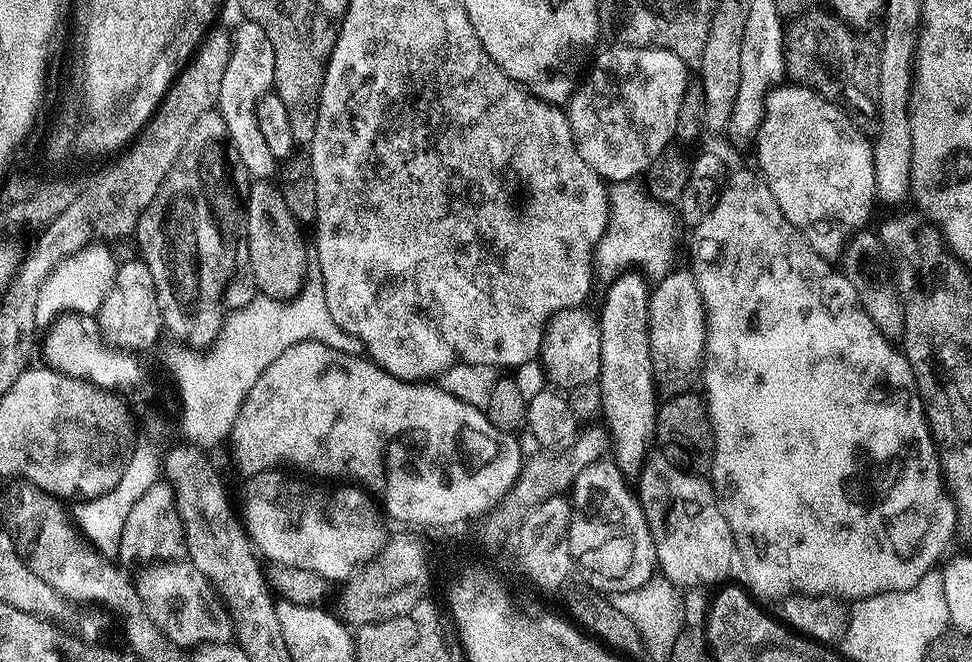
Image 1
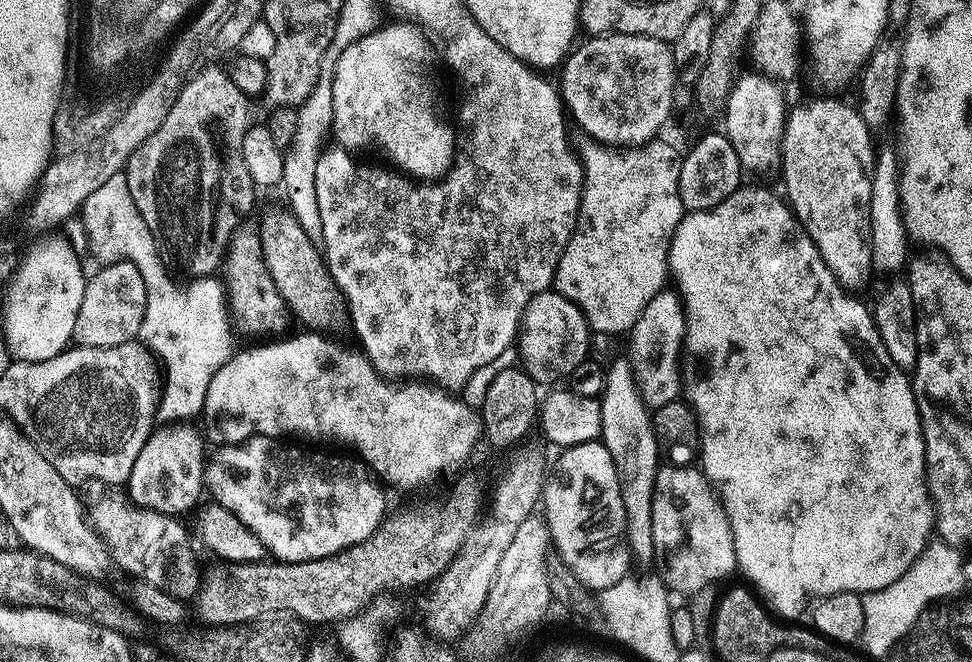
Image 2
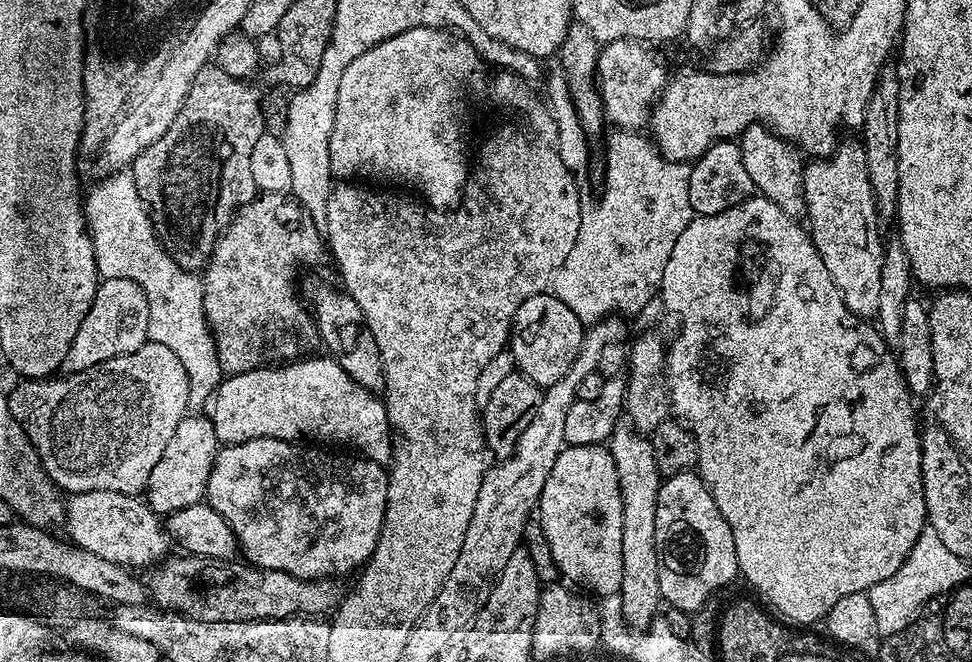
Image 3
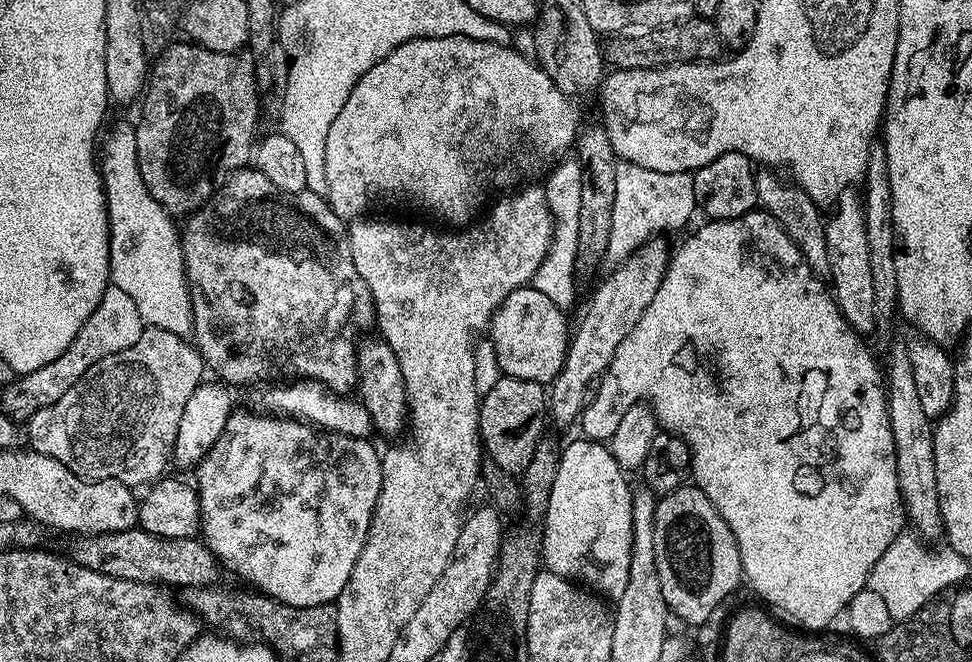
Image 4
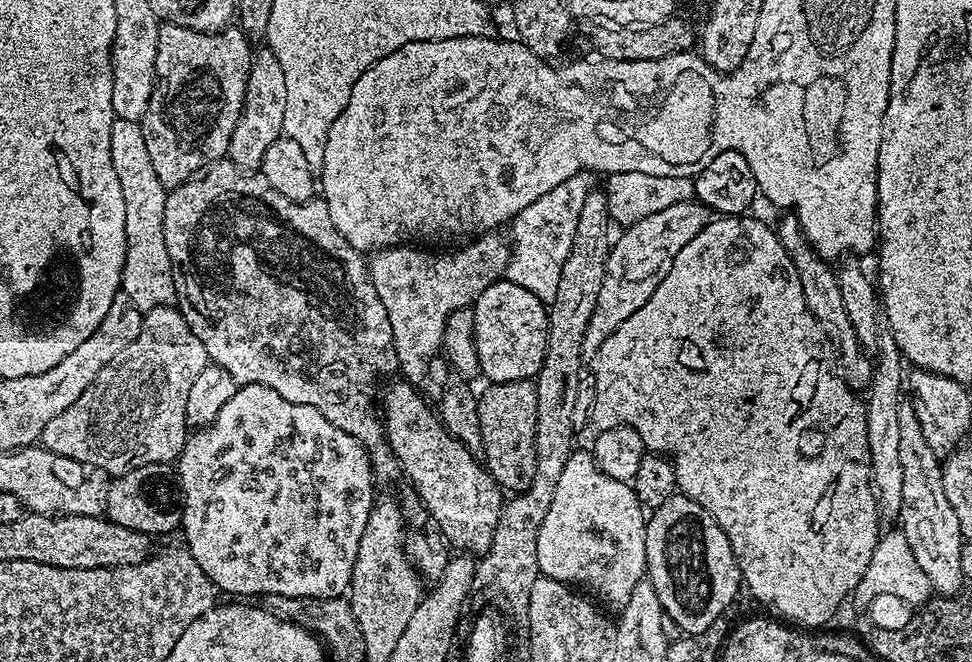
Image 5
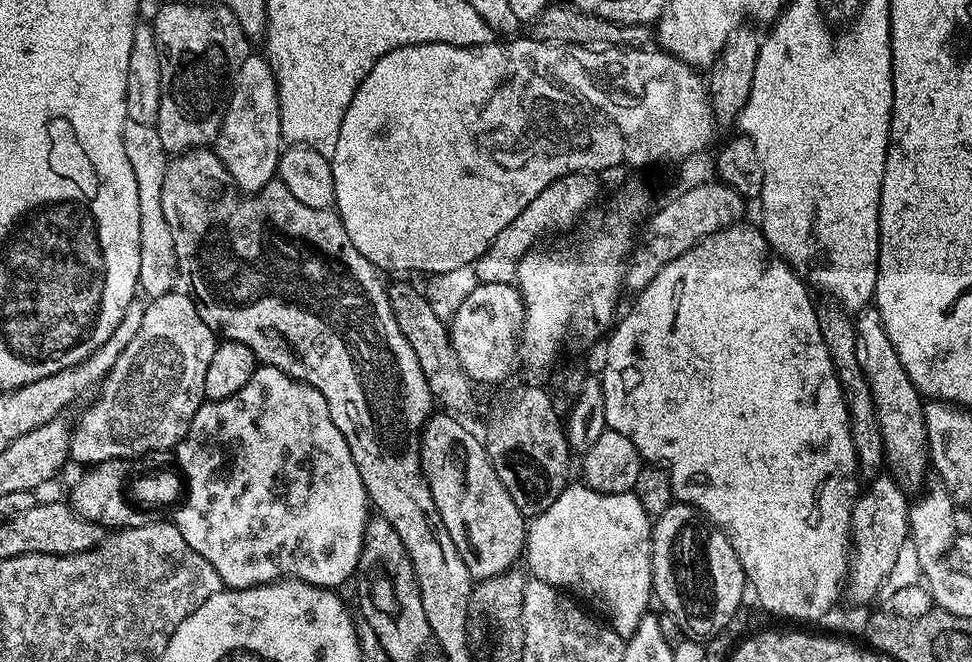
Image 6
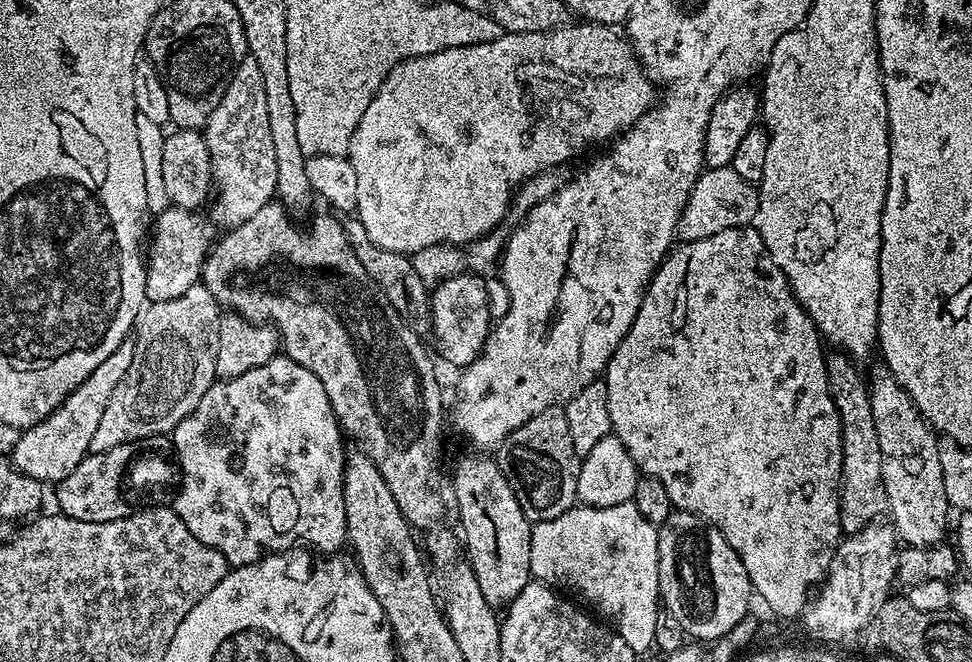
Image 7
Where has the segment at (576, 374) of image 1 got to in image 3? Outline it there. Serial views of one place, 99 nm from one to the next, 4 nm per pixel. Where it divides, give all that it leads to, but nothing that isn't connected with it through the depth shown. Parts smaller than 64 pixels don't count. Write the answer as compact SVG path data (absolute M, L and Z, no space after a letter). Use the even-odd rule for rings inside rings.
M545 290L526 298L512 319L510 351L516 359L516 368L541 390L554 386L554 382L568 373L574 358L578 358L585 331L585 321L580 320L578 314L574 314L574 310L551 291Z

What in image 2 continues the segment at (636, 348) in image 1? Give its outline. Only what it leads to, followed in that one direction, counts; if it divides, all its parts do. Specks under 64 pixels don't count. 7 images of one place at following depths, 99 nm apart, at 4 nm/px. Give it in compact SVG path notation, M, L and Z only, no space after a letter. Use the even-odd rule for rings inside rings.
M631 359L616 360L608 368L608 377L604 380L604 397L599 397L600 405L600 436L606 450L610 450L610 458L614 458L616 473L620 479L622 490L622 506L628 519L628 546L637 557L652 556L652 503L654 502L654 482L656 469L661 467L660 448L655 428L652 427L653 413L650 411L636 384L636 375L632 372Z

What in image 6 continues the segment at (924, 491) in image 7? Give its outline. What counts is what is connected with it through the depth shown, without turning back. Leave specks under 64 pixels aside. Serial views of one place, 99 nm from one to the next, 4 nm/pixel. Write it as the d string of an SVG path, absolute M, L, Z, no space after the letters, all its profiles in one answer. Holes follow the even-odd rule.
M876 307L861 308L855 313L854 323L858 342L858 366L862 366L862 374L866 374L866 382L872 387L887 471L900 483L901 488L911 490L918 487L923 482L924 475L929 475L930 472L923 420L924 402L918 389L910 382L910 374L902 370L902 362L898 362L898 354L894 354L894 342L890 342Z

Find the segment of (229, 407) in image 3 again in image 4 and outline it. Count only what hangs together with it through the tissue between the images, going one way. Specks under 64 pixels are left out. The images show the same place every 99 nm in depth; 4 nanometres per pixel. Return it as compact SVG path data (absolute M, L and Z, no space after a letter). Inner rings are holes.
M300 378L295 382L280 382L275 386L265 388L268 389L261 394L261 406L259 405L265 413L286 416L293 420L313 421L325 432L337 432L343 436L364 438L373 431L370 414L366 414L366 410L360 404L359 399L349 398L347 395L338 392L331 392L325 384L320 384L317 380Z

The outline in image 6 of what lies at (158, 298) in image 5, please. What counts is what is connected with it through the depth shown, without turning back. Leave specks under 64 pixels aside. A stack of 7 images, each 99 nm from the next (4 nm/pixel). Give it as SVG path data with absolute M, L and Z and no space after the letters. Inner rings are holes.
M129 122L125 124L124 145L126 146L126 158L130 158L130 166L134 170L134 178L138 182L138 214L140 215L138 288L143 295L145 292L145 297L155 298L171 292L177 287L178 261L172 245L172 235L166 226L166 214L162 214L162 198L160 197L164 170L168 166L169 157L164 151L160 135L151 123Z

